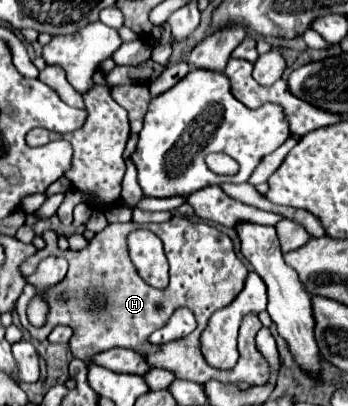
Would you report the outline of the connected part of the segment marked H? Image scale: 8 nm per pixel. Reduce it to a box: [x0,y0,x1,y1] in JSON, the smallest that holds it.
[18,216,270,386]

